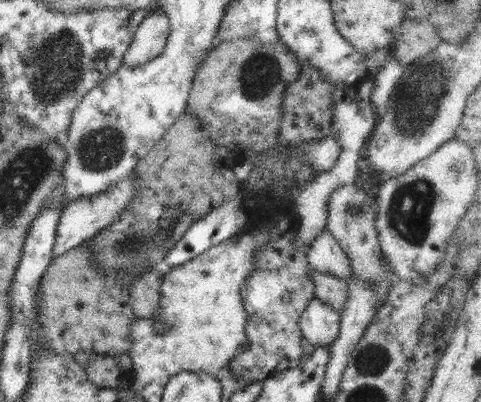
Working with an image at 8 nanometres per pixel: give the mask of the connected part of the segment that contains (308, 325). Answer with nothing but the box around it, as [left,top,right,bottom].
[299,299,340,347]

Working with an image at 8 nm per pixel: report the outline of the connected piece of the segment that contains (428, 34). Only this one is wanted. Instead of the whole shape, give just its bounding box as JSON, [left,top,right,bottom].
[391,18,443,64]

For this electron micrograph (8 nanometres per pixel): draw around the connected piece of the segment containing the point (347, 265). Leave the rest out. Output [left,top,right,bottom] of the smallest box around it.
[307,231,353,281]

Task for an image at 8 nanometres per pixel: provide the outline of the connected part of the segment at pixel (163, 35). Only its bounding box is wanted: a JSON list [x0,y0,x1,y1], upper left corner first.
[123,8,170,66]

